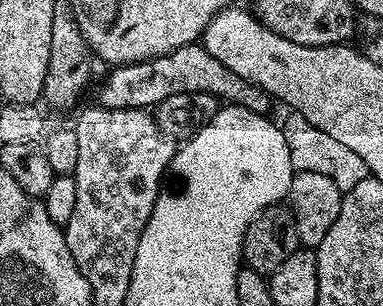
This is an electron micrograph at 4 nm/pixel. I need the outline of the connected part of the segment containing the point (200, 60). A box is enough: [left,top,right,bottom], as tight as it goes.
[97,41,273,115]

